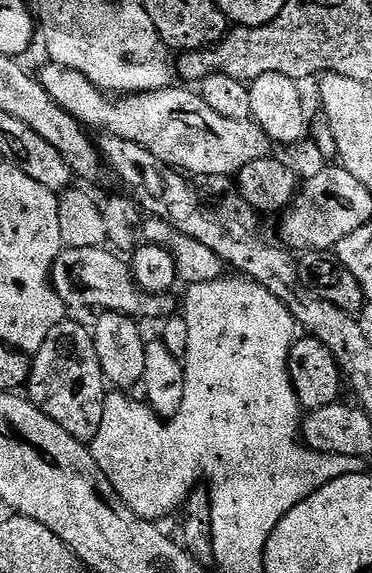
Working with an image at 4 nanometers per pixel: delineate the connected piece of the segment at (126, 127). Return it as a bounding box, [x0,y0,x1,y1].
[38,61,273,177]

